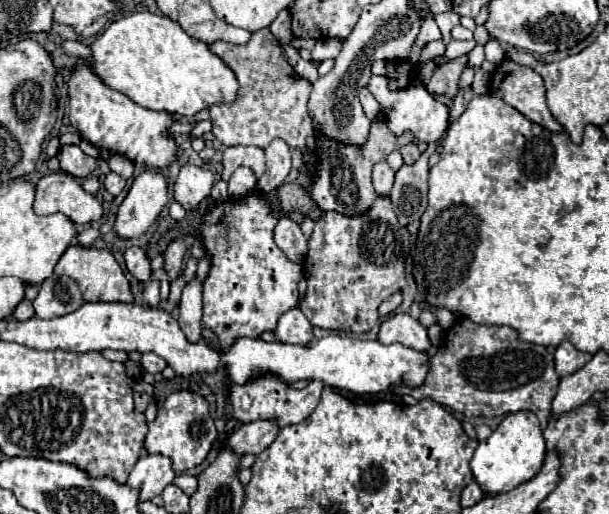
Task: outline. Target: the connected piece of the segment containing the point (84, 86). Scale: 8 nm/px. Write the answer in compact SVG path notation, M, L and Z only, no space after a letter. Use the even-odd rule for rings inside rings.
M76 66L68 80L70 98L70 122L80 132L80 136L92 142L96 148L106 148L116 154L124 154L132 162L142 162L146 166L164 168L176 158L174 140L164 136L164 130L172 124L168 112L154 112L138 106L122 92L108 88L88 66Z

